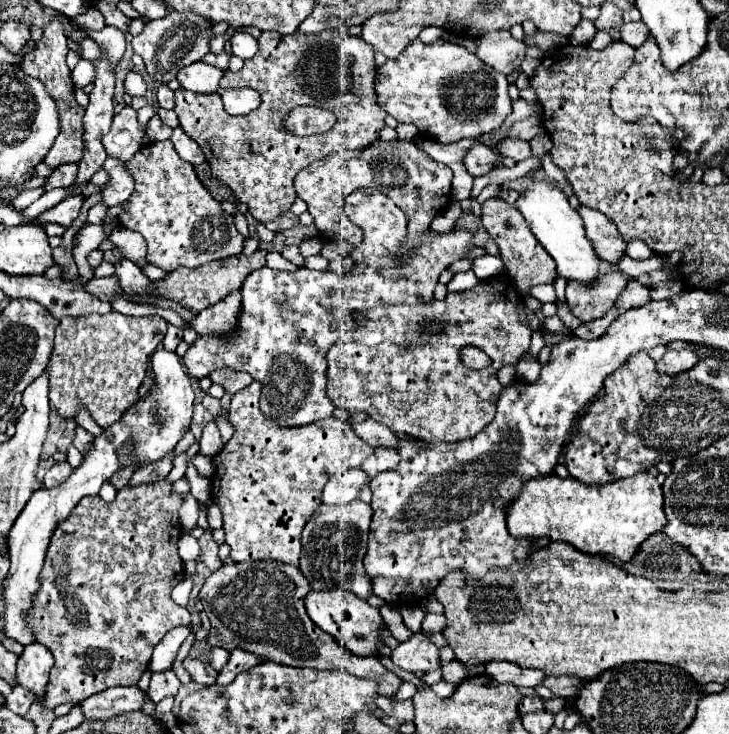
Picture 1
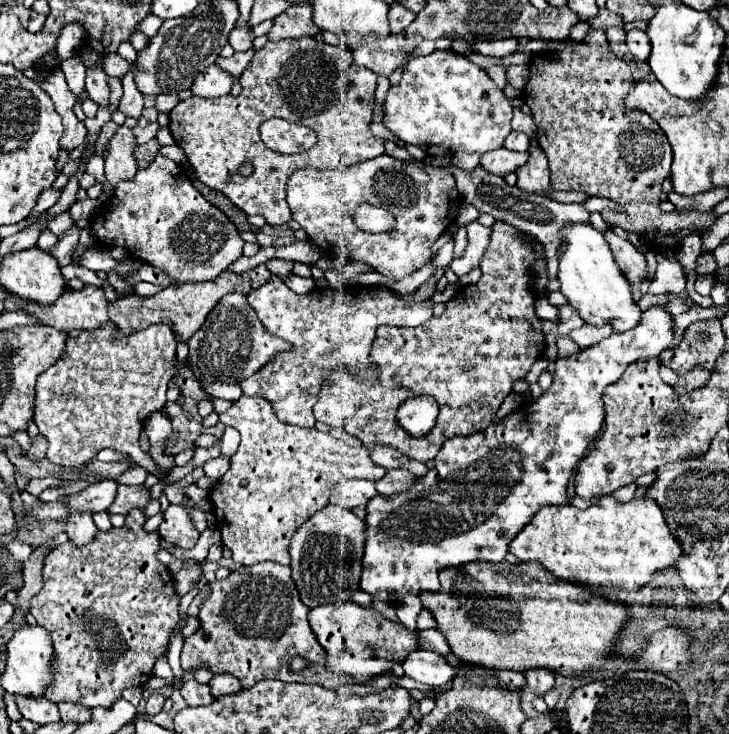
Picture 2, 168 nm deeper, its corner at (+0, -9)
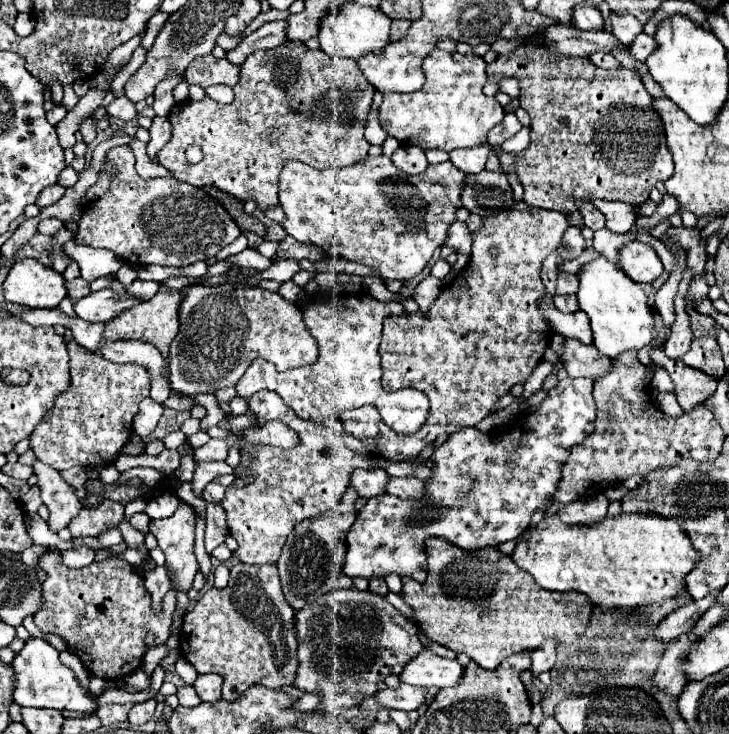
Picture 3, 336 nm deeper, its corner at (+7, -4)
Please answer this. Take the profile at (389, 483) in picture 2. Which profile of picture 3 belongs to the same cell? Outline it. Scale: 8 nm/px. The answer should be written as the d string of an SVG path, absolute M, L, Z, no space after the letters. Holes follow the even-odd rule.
M391 478L387 492L401 500L421 500L425 496L425 482L419 478Z

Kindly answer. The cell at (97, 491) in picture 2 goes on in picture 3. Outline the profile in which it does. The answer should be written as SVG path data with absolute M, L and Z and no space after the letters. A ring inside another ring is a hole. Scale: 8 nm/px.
M35 462L33 472L39 478L37 486L41 488L41 498L51 510L49 528L51 532L59 532L71 522L71 518L79 514L81 500L73 494L71 486L61 478L61 474L55 468L43 462Z

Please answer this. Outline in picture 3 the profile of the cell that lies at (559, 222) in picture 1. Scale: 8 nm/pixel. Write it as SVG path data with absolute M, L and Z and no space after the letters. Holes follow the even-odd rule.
M599 254L597 260L589 262L579 274L579 306L591 320L593 330L593 346L599 350L599 354L615 358L621 352L627 350L641 350L655 342L657 328L653 310L647 304L647 294L641 288L641 284L633 282L625 272L617 270L611 262L605 260L605 256Z

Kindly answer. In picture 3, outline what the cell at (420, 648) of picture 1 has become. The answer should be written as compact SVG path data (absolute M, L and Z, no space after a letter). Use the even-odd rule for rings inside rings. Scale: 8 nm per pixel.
M423 650L417 658L413 658L401 674L401 682L425 686L425 688L445 688L459 684L463 676L463 666L457 660L439 658L431 650Z

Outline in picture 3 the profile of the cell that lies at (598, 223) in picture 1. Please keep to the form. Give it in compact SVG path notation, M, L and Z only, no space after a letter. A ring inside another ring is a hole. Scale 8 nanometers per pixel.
M631 242L623 246L619 252L619 262L625 274L637 284L651 284L663 274L663 264L657 252L643 242Z

